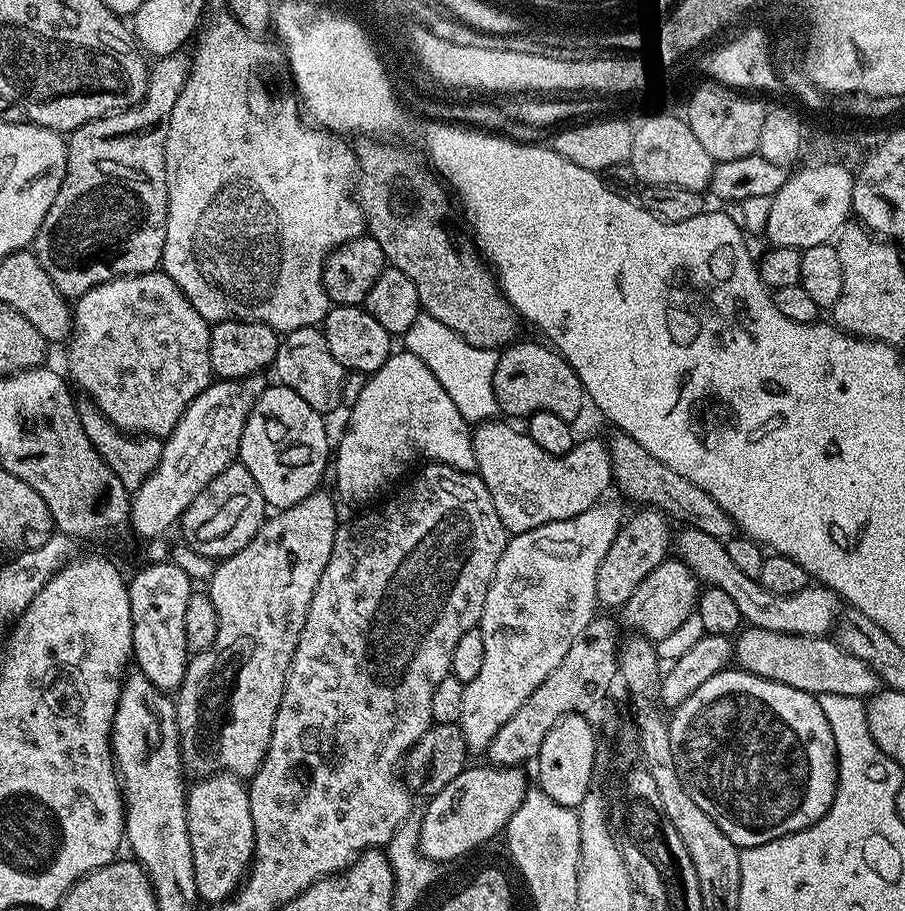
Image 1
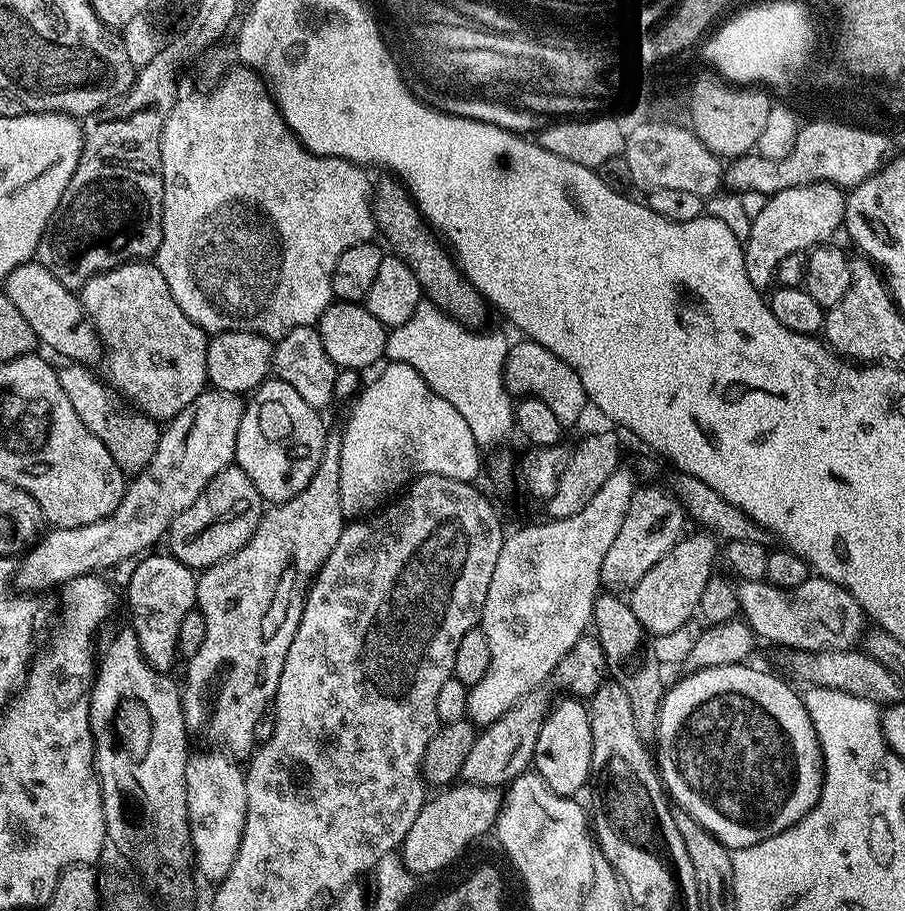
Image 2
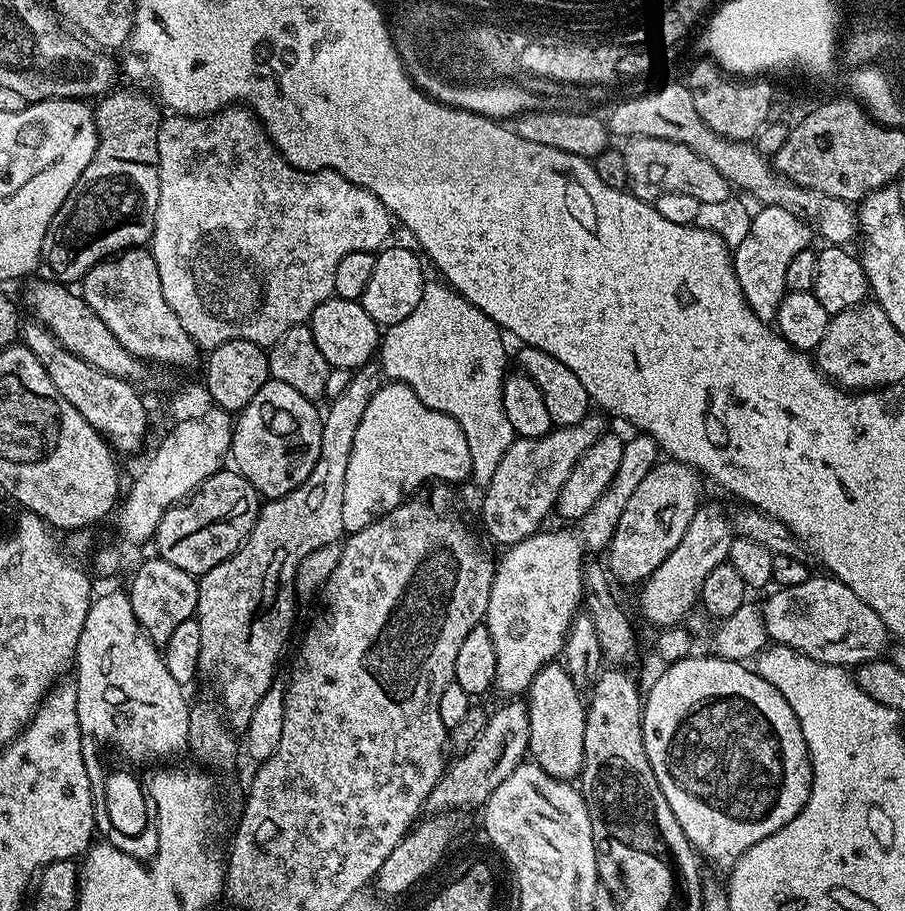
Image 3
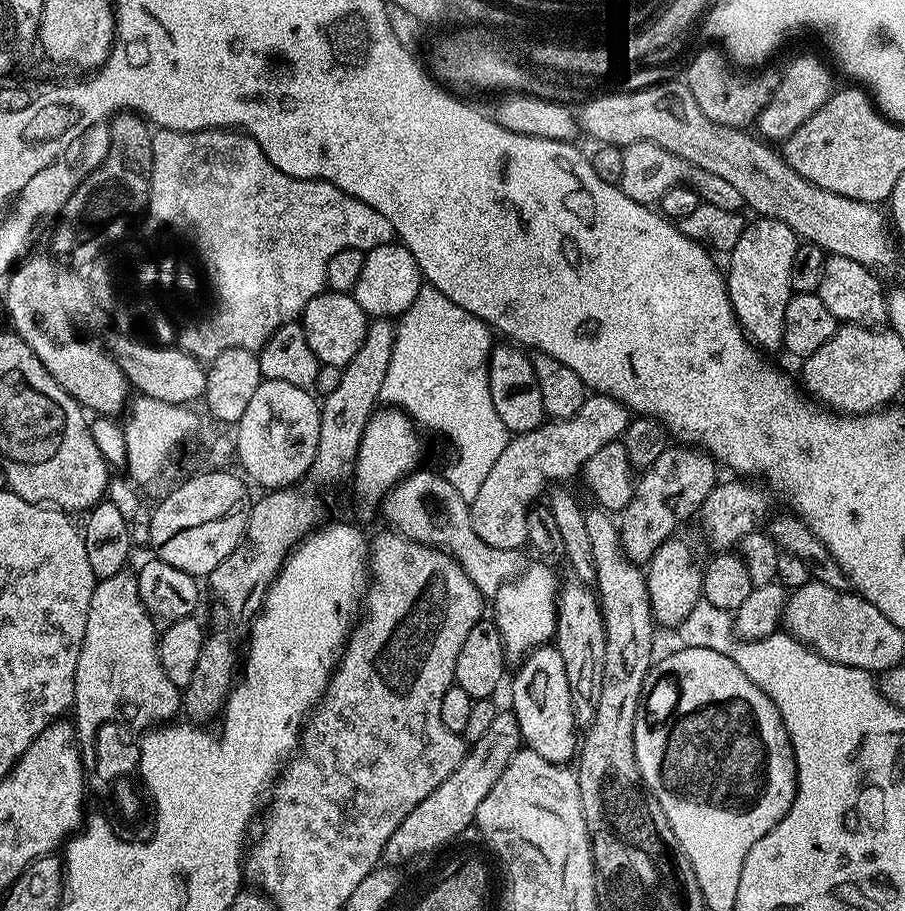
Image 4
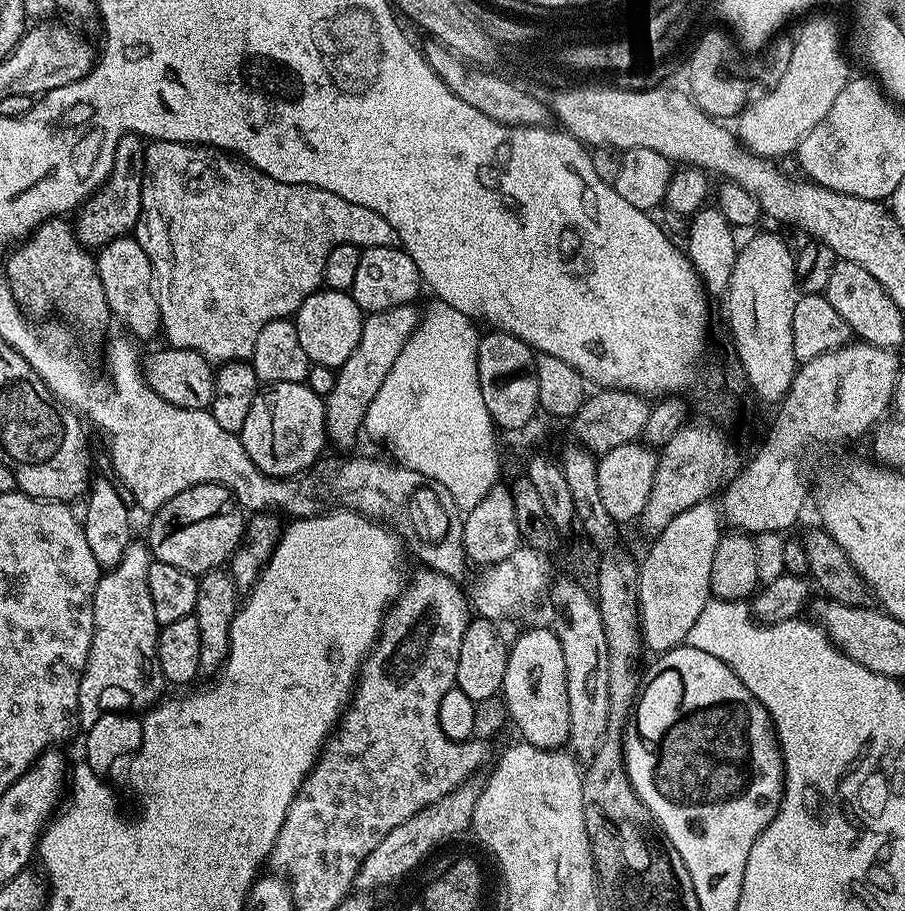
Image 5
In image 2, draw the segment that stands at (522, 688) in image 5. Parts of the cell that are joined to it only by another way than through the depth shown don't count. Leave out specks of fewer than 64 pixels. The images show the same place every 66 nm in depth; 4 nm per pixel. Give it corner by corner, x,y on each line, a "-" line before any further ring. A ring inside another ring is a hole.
564,698
561,704
551,705
542,730
538,730
532,764
536,775
542,777
546,786
559,796
575,797
576,791
589,783
592,775
592,735
588,708
583,699

